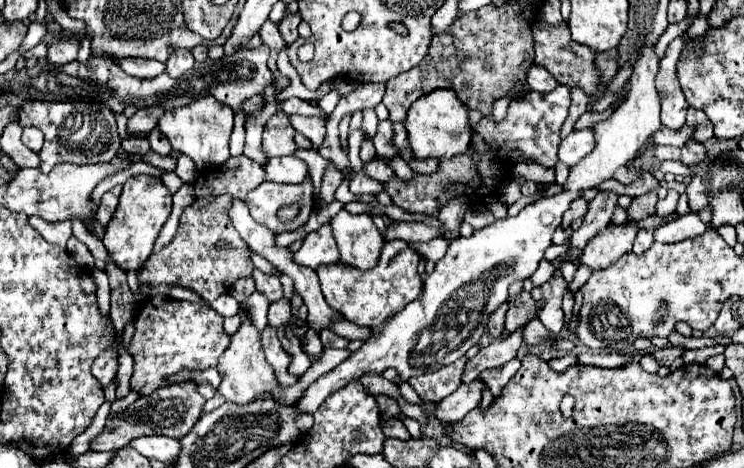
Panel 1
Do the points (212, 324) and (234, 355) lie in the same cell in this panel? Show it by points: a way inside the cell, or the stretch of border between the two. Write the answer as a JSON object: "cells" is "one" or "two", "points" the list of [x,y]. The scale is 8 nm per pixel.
{"cells":"two","points":[[216,368],[216,365],[218,364],[218,359],[222,356],[222,353],[226,351],[228,345],[230,345],[230,336]]}

